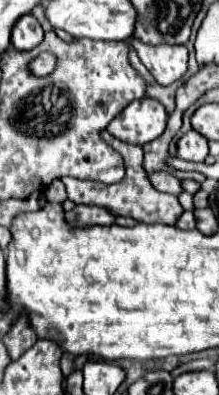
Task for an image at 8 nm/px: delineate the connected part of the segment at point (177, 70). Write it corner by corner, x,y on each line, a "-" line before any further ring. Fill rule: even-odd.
132,41
132,45
138,51
140,61
160,85
170,85
182,79
188,71
188,49
184,45
150,47
140,41

